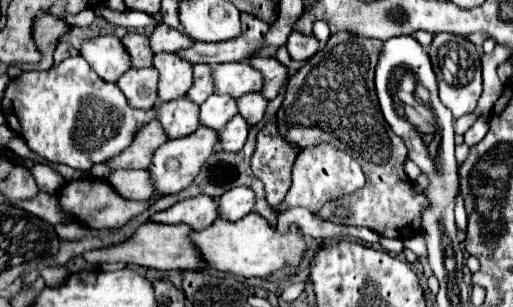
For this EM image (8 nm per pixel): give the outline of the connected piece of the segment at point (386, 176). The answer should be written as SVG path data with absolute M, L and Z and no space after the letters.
M348 31L332 33L330 39L322 45L322 49L310 57L304 67L300 67L286 85L286 97L278 109L278 133L298 149L306 149L310 145L330 143L336 149L342 149L350 153L362 167L366 175L366 183L362 189L346 197L348 207L348 225L368 227L374 233L382 237L394 237L394 239L408 239L418 235L420 231L420 211L426 205L426 199L422 195L412 193L412 183L404 173L404 161L406 161L406 145L404 141L390 133L390 127L386 125L382 111L378 107L378 97L374 93L374 65L378 61L378 53L382 51L382 41L378 39L366 39Z

